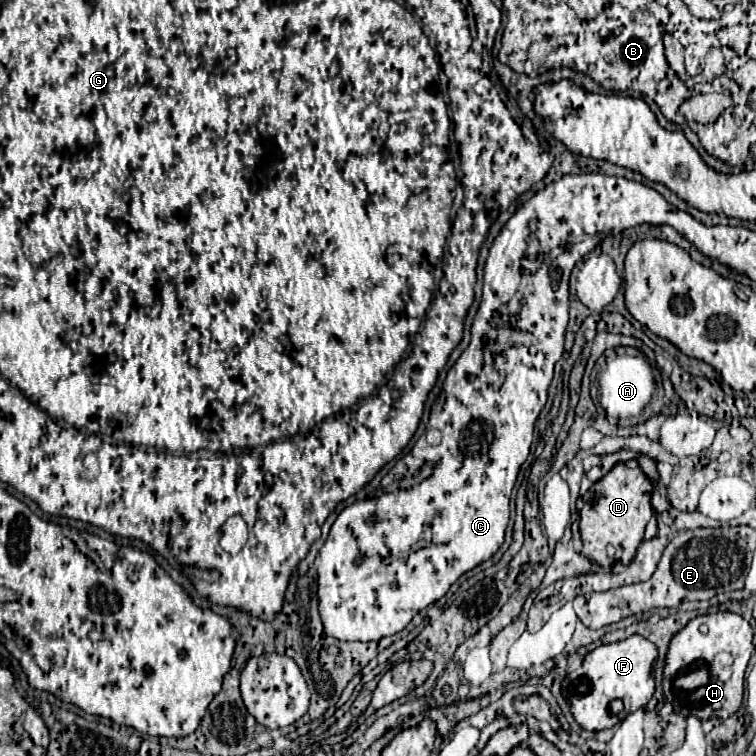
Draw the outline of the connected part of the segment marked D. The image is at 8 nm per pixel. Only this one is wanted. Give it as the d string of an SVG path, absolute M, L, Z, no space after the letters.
M623 462L615 464L601 480L597 480L583 496L583 508L579 512L579 532L583 538L581 554L599 564L605 572L615 562L629 564L643 542L643 530L653 516L651 506L651 480L637 468L631 470Z

